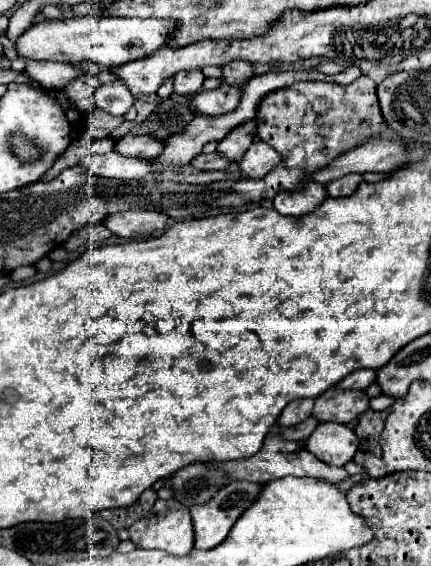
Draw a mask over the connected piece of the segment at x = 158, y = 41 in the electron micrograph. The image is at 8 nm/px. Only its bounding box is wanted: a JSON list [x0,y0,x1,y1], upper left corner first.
[17,16,173,68]

